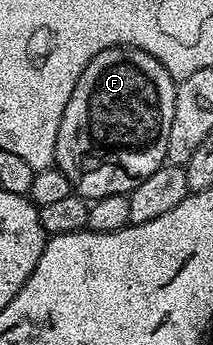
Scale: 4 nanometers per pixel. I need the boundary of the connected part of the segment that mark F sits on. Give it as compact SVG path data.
M133 46L106 48L90 60L66 104L66 112L62 112L62 124L58 124L56 137L55 169L70 180L75 193L85 200L129 195L146 176L158 172L158 168L168 162L166 140L174 120L177 85L177 79L172 78L154 56Z

